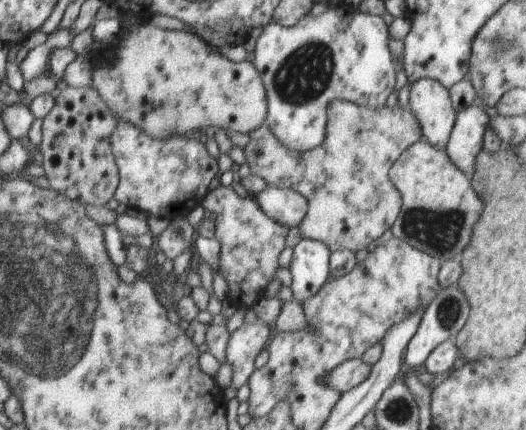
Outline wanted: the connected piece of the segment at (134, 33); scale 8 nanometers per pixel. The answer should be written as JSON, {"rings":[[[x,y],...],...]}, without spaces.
{"rings":[[[143,22],[137,25],[136,28],[133,28],[131,32],[127,32],[127,34],[122,32],[119,38],[113,40],[108,47],[109,48],[105,48],[105,50],[101,50],[101,52],[91,48],[88,54],[91,60],[93,60],[93,66],[95,66],[95,72],[93,72],[93,78],[91,78],[91,88],[97,90],[99,96],[101,96],[101,100],[103,100],[105,106],[109,108],[111,116],[114,116],[117,120],[125,120],[125,122],[129,122],[129,124],[141,128],[145,134],[149,134],[149,136],[155,138],[155,140],[159,140],[159,138],[169,138],[169,136],[187,136],[190,132],[196,132],[198,134],[201,130],[207,132],[207,128],[210,127],[213,127],[214,130],[221,130],[221,128],[223,128],[225,132],[229,129],[241,134],[251,134],[253,130],[257,130],[257,128],[261,128],[261,126],[265,125],[267,118],[267,92],[265,92],[265,85],[254,63],[247,61],[247,59],[241,62],[233,62],[224,57],[219,51],[210,53],[209,44],[197,33],[193,34],[193,32],[186,30],[167,30]]]}

